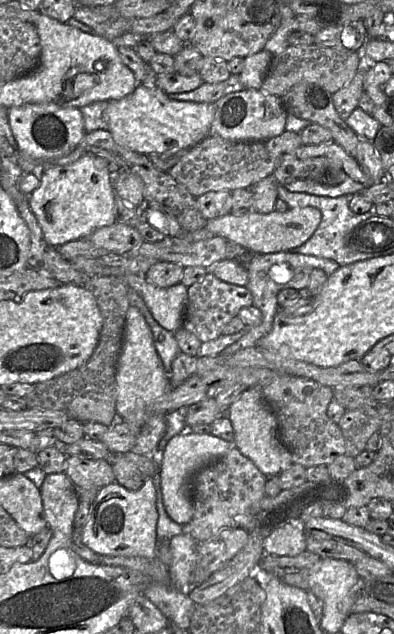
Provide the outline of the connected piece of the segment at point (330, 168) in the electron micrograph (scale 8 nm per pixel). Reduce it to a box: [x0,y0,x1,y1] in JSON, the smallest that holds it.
[272,141,378,197]

